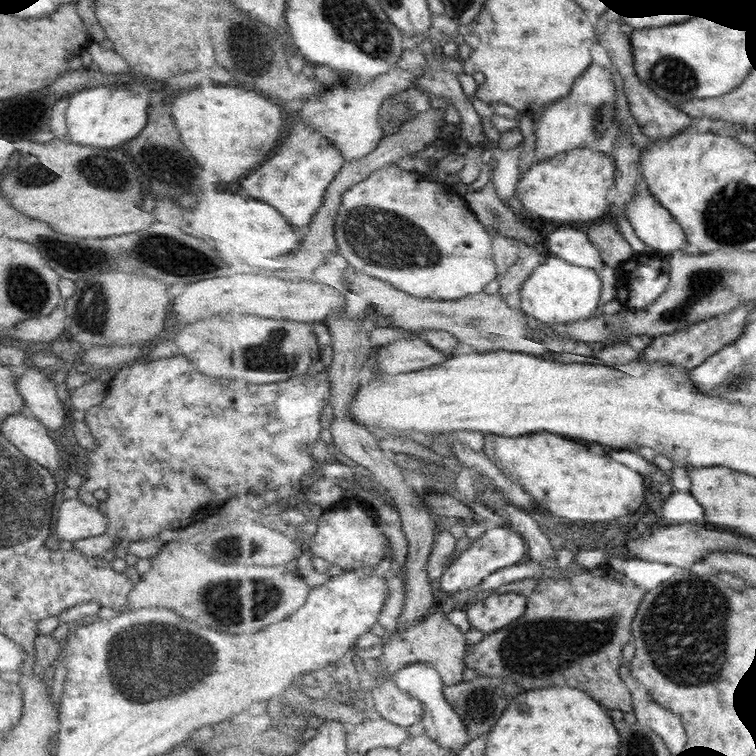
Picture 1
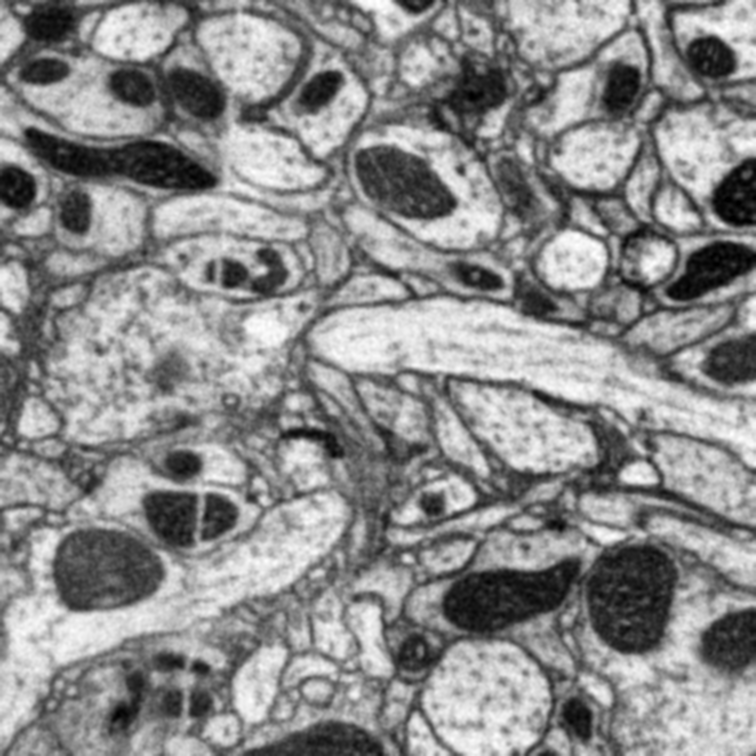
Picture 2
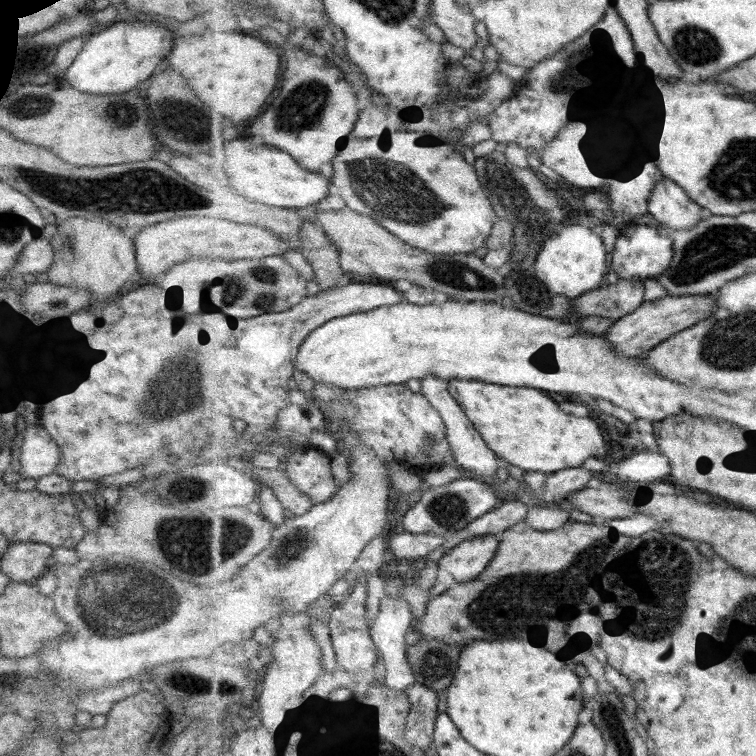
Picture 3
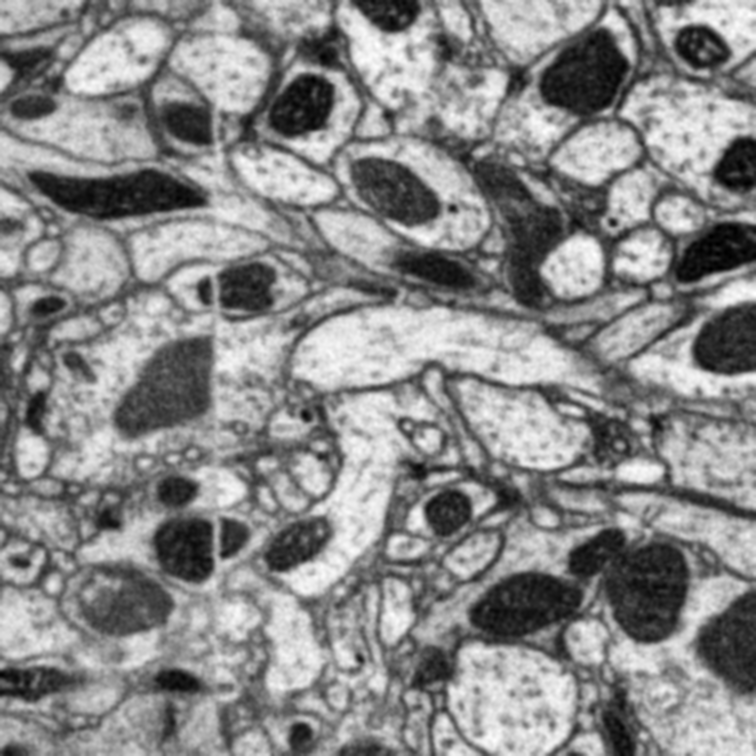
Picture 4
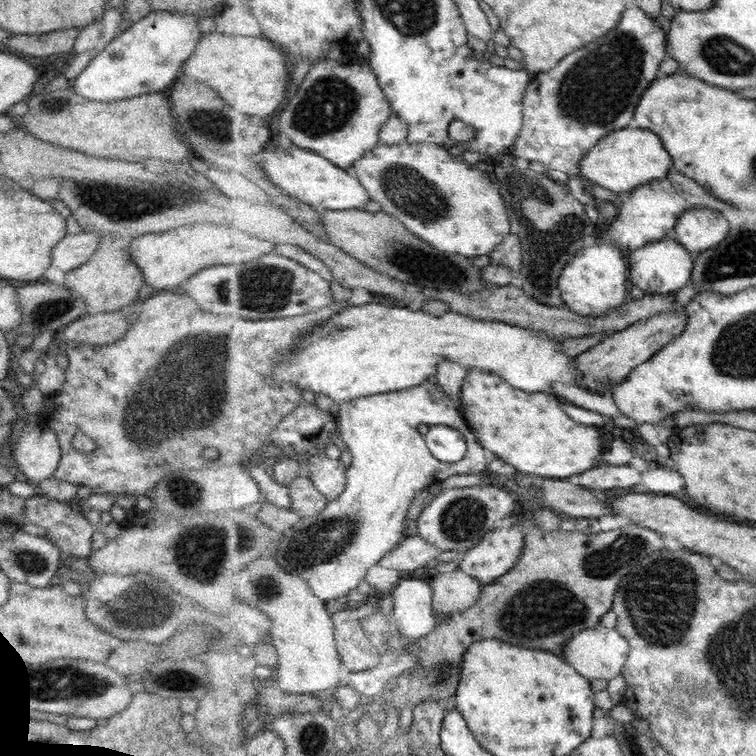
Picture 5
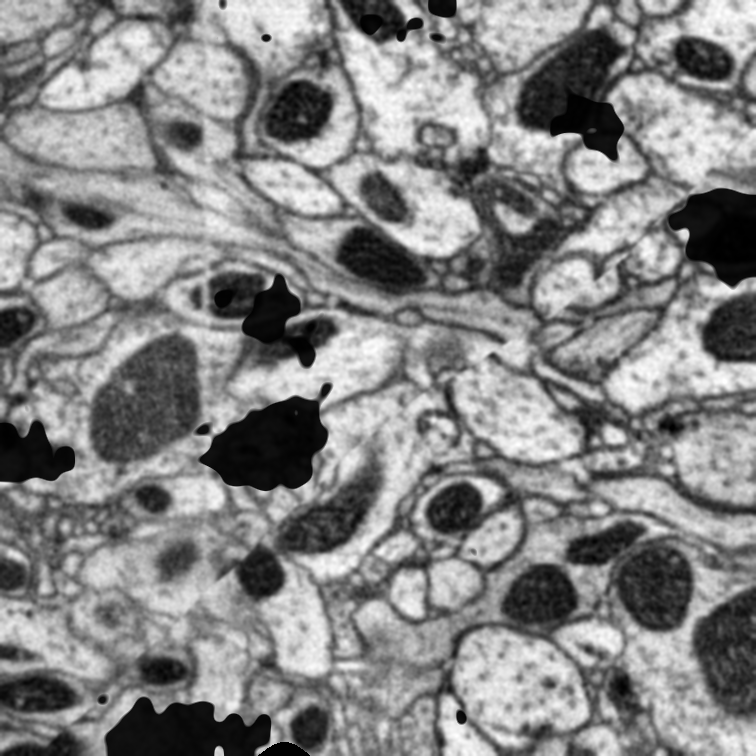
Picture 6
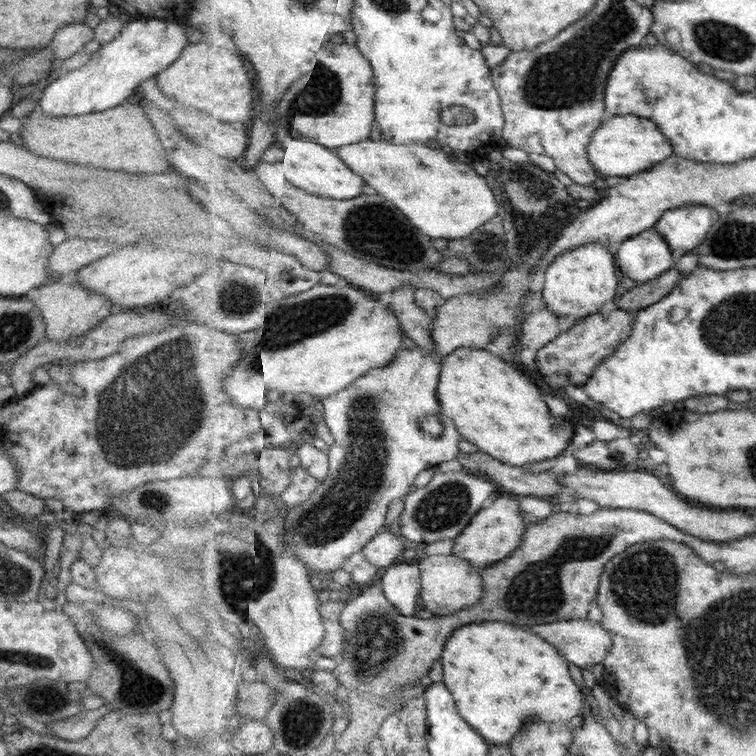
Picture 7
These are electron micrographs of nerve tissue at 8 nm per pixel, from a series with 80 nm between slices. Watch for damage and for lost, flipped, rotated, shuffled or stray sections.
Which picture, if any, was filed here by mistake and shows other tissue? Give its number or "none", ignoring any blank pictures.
none

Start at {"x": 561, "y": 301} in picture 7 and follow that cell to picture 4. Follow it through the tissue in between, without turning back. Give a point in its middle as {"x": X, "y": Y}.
{"x": 578, "y": 267}

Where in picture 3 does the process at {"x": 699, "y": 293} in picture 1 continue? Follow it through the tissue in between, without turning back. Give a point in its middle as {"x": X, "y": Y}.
{"x": 723, "y": 248}

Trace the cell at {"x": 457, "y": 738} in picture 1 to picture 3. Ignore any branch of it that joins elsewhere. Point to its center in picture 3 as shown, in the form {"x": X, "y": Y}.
{"x": 391, "y": 627}

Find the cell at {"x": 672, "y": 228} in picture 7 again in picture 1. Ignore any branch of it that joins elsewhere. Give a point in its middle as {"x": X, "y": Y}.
{"x": 656, "y": 227}

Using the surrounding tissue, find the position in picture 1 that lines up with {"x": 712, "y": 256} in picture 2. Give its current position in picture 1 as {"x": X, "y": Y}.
{"x": 703, "y": 276}

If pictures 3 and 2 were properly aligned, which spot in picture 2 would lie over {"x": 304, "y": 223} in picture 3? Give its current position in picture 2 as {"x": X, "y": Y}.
{"x": 311, "y": 208}

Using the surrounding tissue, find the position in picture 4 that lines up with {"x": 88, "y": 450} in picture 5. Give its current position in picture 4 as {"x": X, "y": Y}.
{"x": 71, "y": 450}

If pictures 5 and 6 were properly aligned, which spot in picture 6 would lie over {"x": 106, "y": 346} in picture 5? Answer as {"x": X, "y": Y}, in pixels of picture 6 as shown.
{"x": 78, "y": 355}

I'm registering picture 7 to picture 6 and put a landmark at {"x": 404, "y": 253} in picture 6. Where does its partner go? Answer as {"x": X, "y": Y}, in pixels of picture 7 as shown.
{"x": 416, "y": 232}

